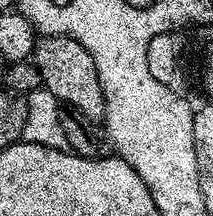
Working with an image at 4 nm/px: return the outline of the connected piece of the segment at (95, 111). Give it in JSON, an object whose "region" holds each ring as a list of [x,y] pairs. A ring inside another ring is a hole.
{"region":[[[42,36],[39,41],[39,44],[37,41],[33,45],[32,61],[38,70],[41,87],[51,91],[63,105],[82,111],[91,121],[101,121],[106,114],[106,103],[96,74],[96,64],[92,62],[88,50],[67,36]]]}

